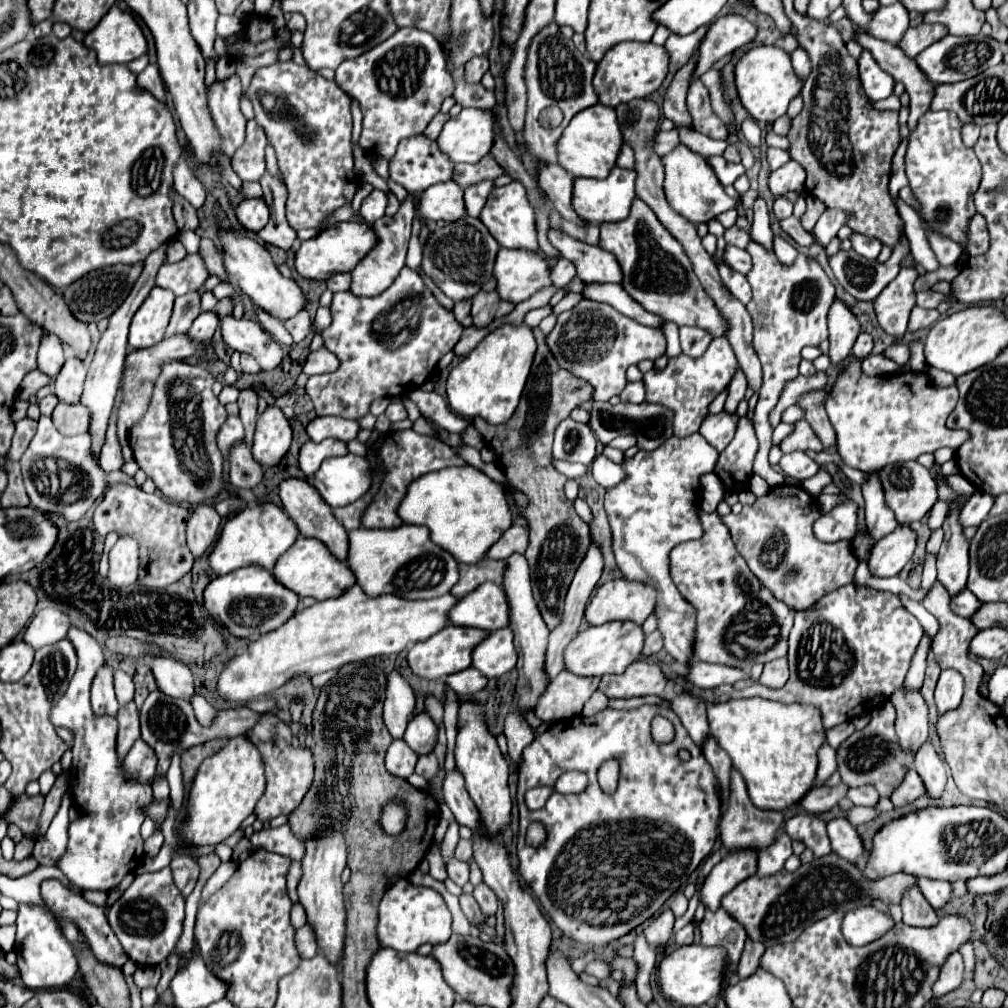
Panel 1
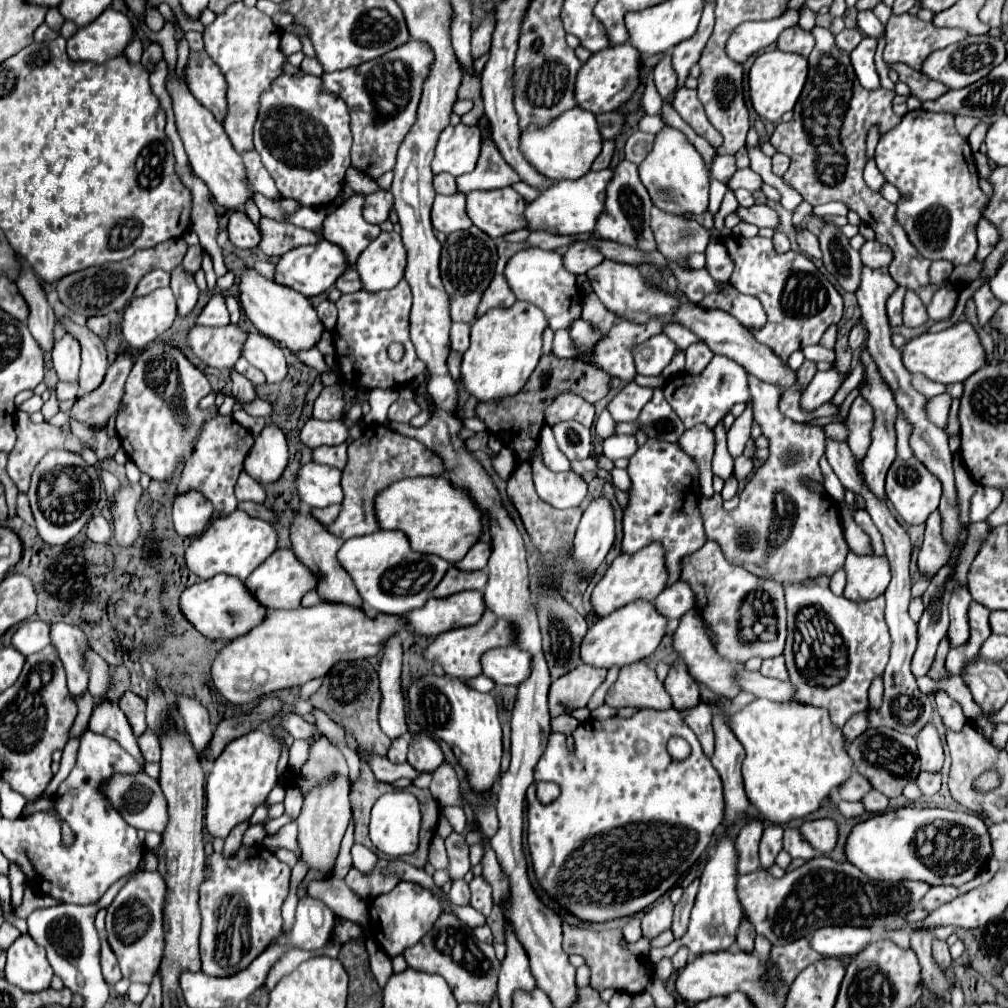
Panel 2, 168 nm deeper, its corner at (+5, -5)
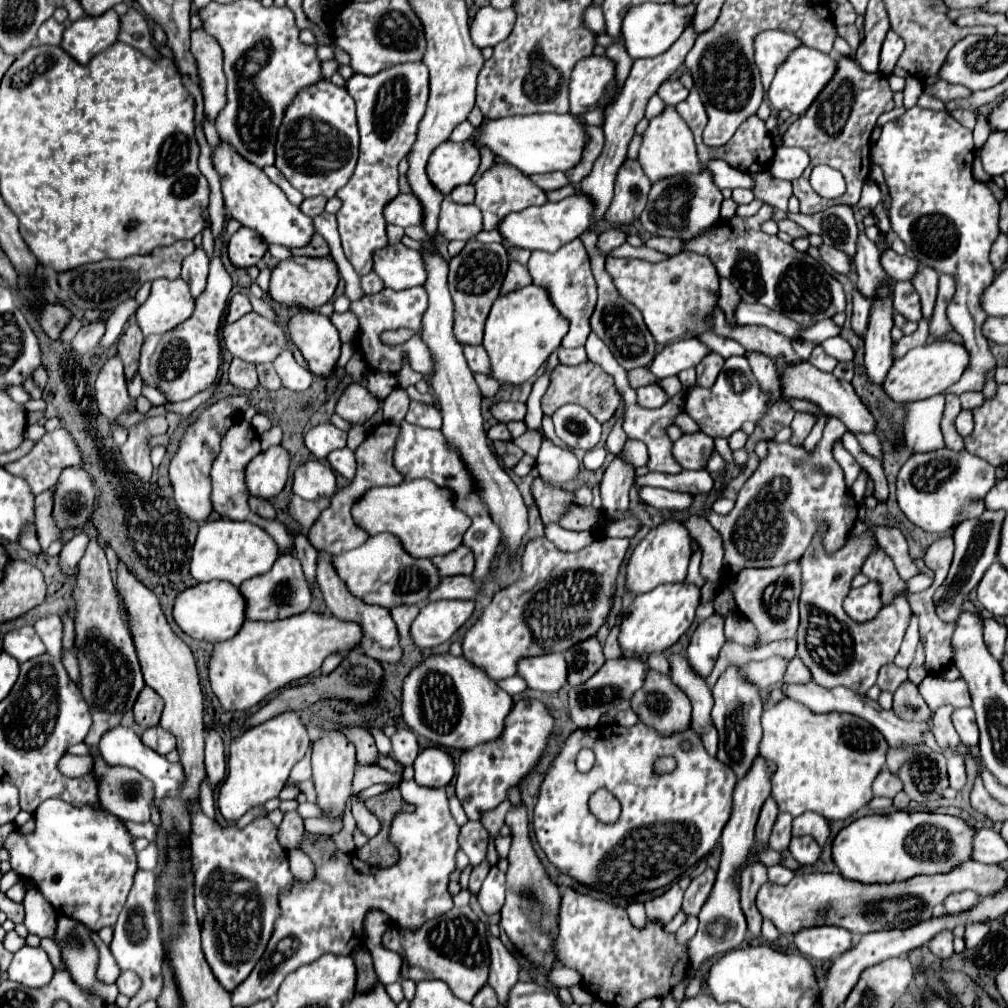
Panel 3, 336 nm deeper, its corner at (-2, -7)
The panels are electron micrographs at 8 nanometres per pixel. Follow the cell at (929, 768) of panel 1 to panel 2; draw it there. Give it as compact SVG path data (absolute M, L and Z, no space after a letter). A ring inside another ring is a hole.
M927 722L925 728L917 734L917 746L919 746L919 758L921 758L921 770L939 772L945 760L943 744L939 738L939 732L933 722Z

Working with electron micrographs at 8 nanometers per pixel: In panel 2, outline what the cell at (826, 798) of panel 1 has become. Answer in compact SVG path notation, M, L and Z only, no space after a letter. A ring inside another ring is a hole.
M853 774L847 784L839 788L839 794L843 800L861 800L873 786L869 786L869 780L861 774Z

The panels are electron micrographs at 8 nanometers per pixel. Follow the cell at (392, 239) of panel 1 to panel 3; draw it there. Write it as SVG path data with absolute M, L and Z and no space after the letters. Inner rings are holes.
M402 242L376 250L372 270L380 276L384 286L392 290L422 286L426 280L420 252L406 248Z

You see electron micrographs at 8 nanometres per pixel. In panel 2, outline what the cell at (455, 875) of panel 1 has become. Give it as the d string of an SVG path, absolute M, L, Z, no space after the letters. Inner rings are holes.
M451 832L445 838L445 846L447 846L447 854L449 854L449 876L451 876L451 880L463 878L471 868L469 846L465 842L465 836L459 832Z

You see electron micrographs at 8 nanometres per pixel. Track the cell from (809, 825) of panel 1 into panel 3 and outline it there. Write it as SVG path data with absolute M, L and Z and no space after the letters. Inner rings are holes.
M810 836L792 838L792 842L790 842L790 854L800 864L814 864L820 858L820 846Z

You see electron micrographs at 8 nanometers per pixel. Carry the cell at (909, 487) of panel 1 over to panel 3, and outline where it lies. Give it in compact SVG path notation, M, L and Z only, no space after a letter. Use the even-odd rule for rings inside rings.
M948 448L928 454L912 454L900 468L896 480L896 498L906 518L926 532L948 532L954 524L966 518L976 518L984 512L984 496L996 484L996 468L984 464L968 452L952 452Z

